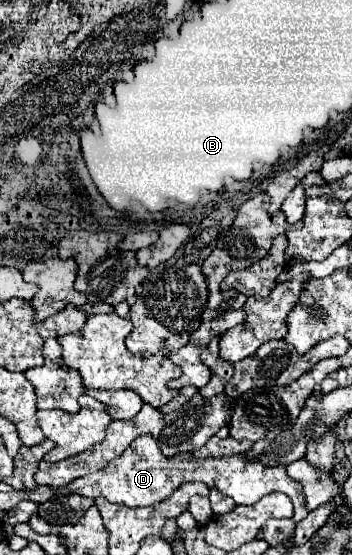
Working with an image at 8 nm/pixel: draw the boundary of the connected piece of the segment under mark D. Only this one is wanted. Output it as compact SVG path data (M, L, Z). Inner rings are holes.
M139 436L133 440L133 444L117 456L107 468L81 476L73 480L69 486L55 490L59 496L69 496L69 494L79 494L85 498L107 498L109 502L115 504L125 504L129 508L143 508L143 506L153 506L173 494L175 488L183 482L205 482L211 488L217 488L225 496L233 498L237 504L255 504L259 498L263 498L269 492L283 492L293 500L295 506L295 522L299 524L309 510L305 508L305 494L299 482L289 478L283 466L279 468L269 468L259 464L257 460L243 460L243 456L231 456L231 458L195 458L193 454L177 454L173 458L165 458L161 450L157 448L153 436Z

